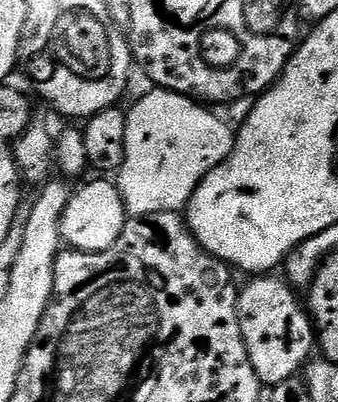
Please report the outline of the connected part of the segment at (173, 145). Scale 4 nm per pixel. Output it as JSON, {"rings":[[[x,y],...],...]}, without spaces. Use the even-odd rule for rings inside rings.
{"rings":[[[165,88],[150,90],[132,108],[126,109],[125,158],[117,173],[117,187],[128,217],[157,214],[158,212],[182,213],[193,198],[200,182],[215,169],[224,164],[235,148],[236,129],[230,128],[219,116],[214,116],[210,107],[200,101],[169,92]]]}

